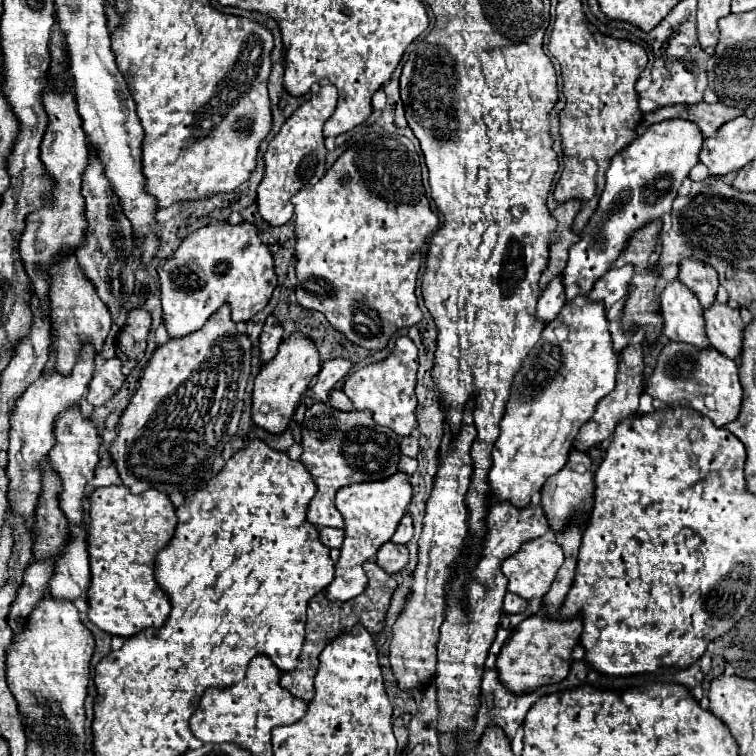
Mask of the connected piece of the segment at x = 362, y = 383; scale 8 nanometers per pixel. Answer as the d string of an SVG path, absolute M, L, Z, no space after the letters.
M402 336L396 340L392 354L376 364L364 366L356 370L344 382L344 394L354 402L356 410L370 410L374 414L374 422L388 426L398 436L410 436L418 428L416 420L416 372L418 372L418 348L410 338Z

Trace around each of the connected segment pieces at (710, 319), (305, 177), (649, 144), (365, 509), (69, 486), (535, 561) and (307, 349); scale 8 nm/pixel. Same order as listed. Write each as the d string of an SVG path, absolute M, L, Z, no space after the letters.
M714 302L710 310L704 310L704 320L710 346L736 362L742 352L742 330L744 330L740 310L728 304Z
M324 84L316 96L312 96L308 102L304 102L294 114L284 122L282 130L276 134L276 138L268 144L268 150L264 154L266 170L264 178L258 186L258 212L270 226L282 226L292 220L294 206L290 204L290 198L304 186L316 184L326 170L326 154L324 148L324 136L322 126L332 116L338 102L338 90L334 86Z
M680 118L664 120L648 126L624 152L612 158L598 210L580 234L580 242L570 248L570 260L562 280L566 302L576 296L586 296L594 288L594 282L602 278L618 258L618 252L626 246L630 234L646 222L658 220L670 212L680 184L698 164L702 142L704 136L694 122Z
M398 472L388 480L372 482L372 484L350 484L336 492L336 508L344 518L344 542L340 548L340 558L336 562L336 576L334 582L326 588L328 600L352 600L354 596L362 594L362 590L368 584L366 572L362 570L362 564L366 560L374 560L378 548L388 542L400 524L406 506L412 498L412 486L406 478L406 474Z
M70 406L64 412L60 412L58 418L54 420L54 438L56 438L56 444L48 456L50 456L50 462L54 464L54 468L58 470L62 484L64 484L64 492L60 494L60 508L66 514L66 518L70 520L70 524L82 524L84 522L82 496L84 496L86 482L90 482L94 478L94 470L100 462L100 456L98 456L100 436L98 436L94 422L90 418L82 416L80 406Z
M540 536L540 538L528 540L526 544L522 544L522 548L514 556L506 558L504 564L502 564L502 572L508 578L508 590L512 592L512 594L508 592L504 596L504 612L508 612L508 614L524 612L526 606L528 606L526 600L542 598L548 592L550 584L554 582L556 572L562 564L564 564L564 554L562 554L562 548L554 540L548 540L548 538Z
M268 318L260 334L260 360L264 366L260 368L260 374L254 380L252 424L270 434L280 434L288 428L288 422L292 420L292 414L300 404L302 394L308 390L314 376L320 372L318 350L314 350L314 346L306 342L306 338L288 338L282 340L282 344L280 340L282 340L282 326L278 326L274 318Z

